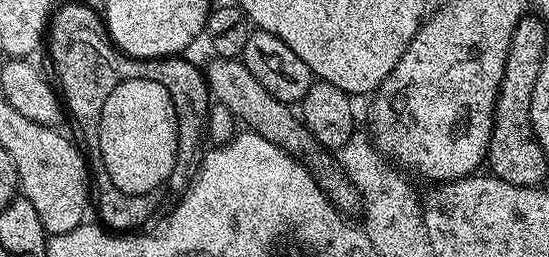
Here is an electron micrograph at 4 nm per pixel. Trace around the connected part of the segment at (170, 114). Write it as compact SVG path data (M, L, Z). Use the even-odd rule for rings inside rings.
M129 79L108 95L100 111L98 124L100 155L108 167L108 179L128 195L144 197L169 182L176 172L176 107L167 88L152 79Z

